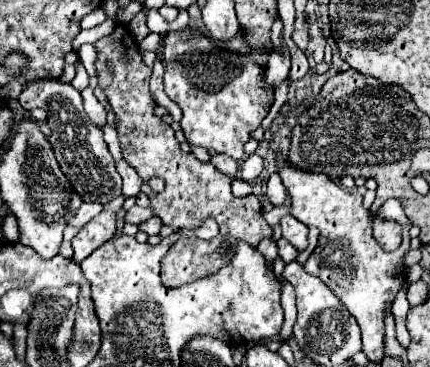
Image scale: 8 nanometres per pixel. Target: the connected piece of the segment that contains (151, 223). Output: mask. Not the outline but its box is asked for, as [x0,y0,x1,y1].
[139,216,163,236]

